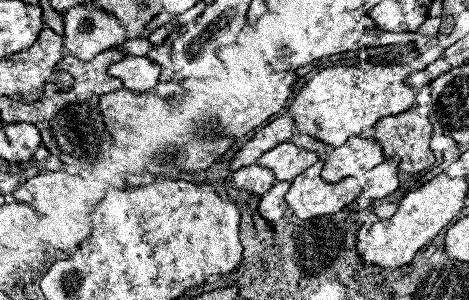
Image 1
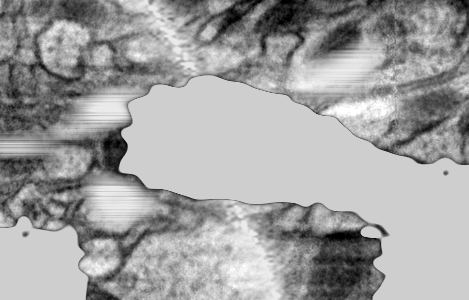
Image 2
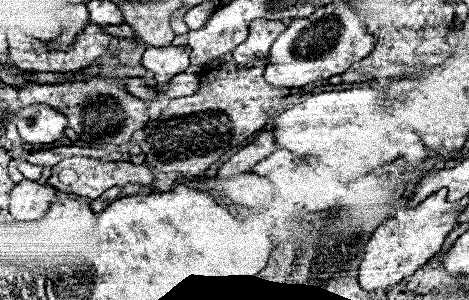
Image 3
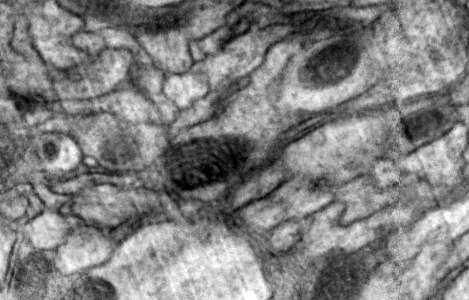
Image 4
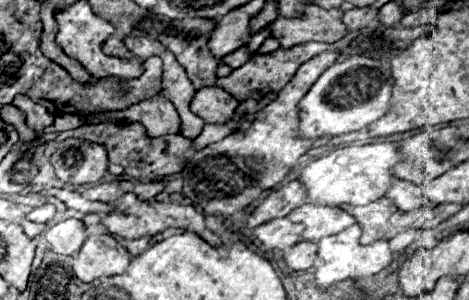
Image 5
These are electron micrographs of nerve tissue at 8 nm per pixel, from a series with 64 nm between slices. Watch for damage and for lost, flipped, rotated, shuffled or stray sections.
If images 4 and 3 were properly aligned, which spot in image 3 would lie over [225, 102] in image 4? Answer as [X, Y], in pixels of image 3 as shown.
[205, 77]

